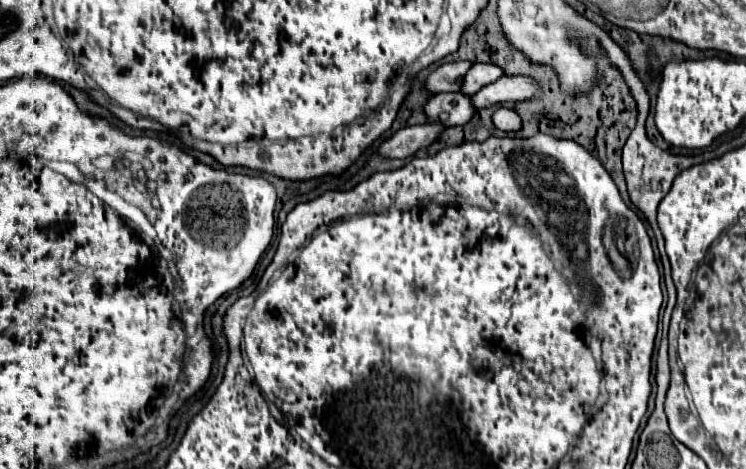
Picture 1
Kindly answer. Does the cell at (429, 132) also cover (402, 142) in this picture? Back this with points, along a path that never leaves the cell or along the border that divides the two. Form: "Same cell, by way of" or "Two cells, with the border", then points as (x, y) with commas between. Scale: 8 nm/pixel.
Same cell, by way of (414, 131)

